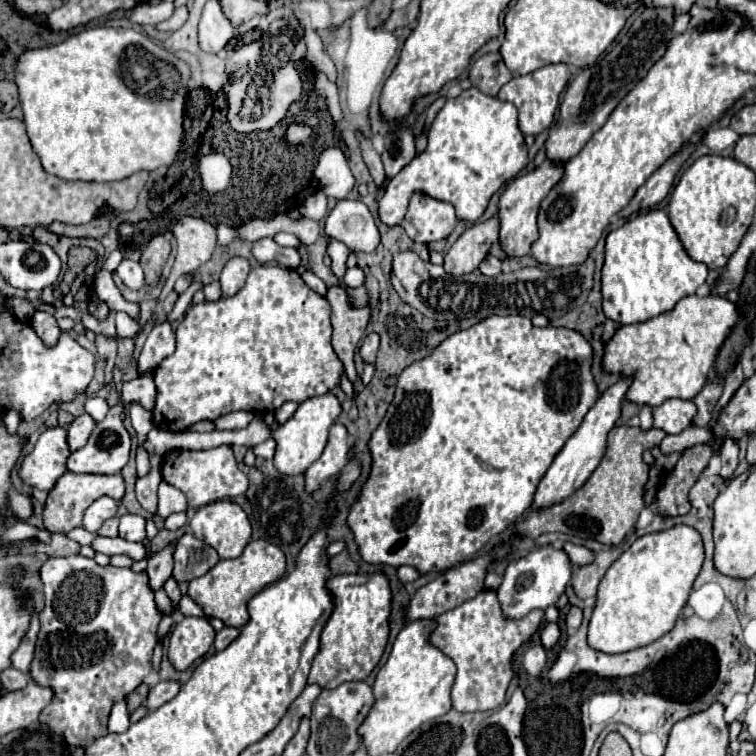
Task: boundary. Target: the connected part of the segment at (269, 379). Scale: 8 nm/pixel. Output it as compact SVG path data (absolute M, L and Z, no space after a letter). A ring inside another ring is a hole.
M259 265L251 269L245 287L235 297L221 297L215 303L191 305L175 329L177 349L153 373L157 383L157 405L153 423L167 431L185 431L197 421L217 419L231 411L275 411L285 401L303 403L339 385L343 363L331 347L329 301L311 291L295 269Z

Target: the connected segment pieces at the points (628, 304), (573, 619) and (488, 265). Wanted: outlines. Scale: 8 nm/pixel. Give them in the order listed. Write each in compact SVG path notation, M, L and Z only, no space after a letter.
M653 209L625 221L617 231L607 235L601 275L603 313L621 325L647 321L671 311L683 297L695 295L705 279L707 265L687 255L669 215L661 209Z
M569 607L567 615L565 615L565 623L569 631L575 631L575 627L579 627L583 621L583 611L579 607Z
M487 255L487 257L481 261L479 269L481 269L481 273L487 275L487 277L497 277L497 275L501 275L501 261L499 261L497 257L493 257L493 255Z

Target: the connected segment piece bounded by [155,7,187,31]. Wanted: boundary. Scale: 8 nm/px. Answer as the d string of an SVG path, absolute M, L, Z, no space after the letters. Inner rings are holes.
M177 7L177 9L173 11L173 15L171 15L167 21L155 25L155 29L157 29L157 31L175 31L175 29L179 29L185 21L187 21L187 7Z

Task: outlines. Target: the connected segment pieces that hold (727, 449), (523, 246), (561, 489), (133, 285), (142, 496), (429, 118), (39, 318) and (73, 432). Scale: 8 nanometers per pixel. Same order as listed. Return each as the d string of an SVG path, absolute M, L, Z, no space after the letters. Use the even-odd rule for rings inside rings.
M725 439L723 445L721 445L721 461L723 461L723 467L721 467L721 477L729 477L735 467L739 465L739 443L735 439Z
M545 159L539 167L533 171L515 177L507 183L501 199L499 199L499 219L501 219L501 247L509 257L523 257L529 255L533 241L537 239L537 213L541 201L547 197L547 193L559 183L563 177L563 163L555 163L551 159Z
M621 377L615 385L611 385L599 399L597 403L589 409L589 413L585 415L583 423L579 425L579 429L569 437L569 441L565 443L565 447L557 453L555 461L551 463L549 471L545 473L543 481L537 487L535 493L535 501L531 505L531 509L541 509L541 507L549 507L553 503L559 503L567 497L571 497L587 479L589 475L595 471L595 467L599 465L605 447L607 447L607 433L613 429L613 425L617 423L619 415L621 415L621 401L631 385L631 377Z
M123 259L121 265L117 267L115 271L119 275L119 279L129 287L129 289L141 289L145 283L143 283L143 269L137 261L129 261L129 259Z
M151 455L149 457L151 469L149 469L149 473L145 477L141 477L137 481L137 487L135 487L137 501L141 503L141 507L145 507L147 511L151 511L153 515L157 511L157 487L163 481L161 479L161 461L163 459L159 455Z
M440 97L426 111L425 127L430 128L433 120L435 119L437 113L442 109L445 104L446 98Z
M37 311L31 319L29 319L33 331L39 335L39 339L43 341L45 347L55 347L57 341L59 341L59 335L61 335L61 329L55 321L53 315L45 313L45 311Z
M83 413L83 415L73 419L73 423L67 429L67 433L69 433L67 441L69 441L71 451L77 451L77 449L81 449L87 443L93 427L95 427L95 421L93 421L93 417L89 413Z

